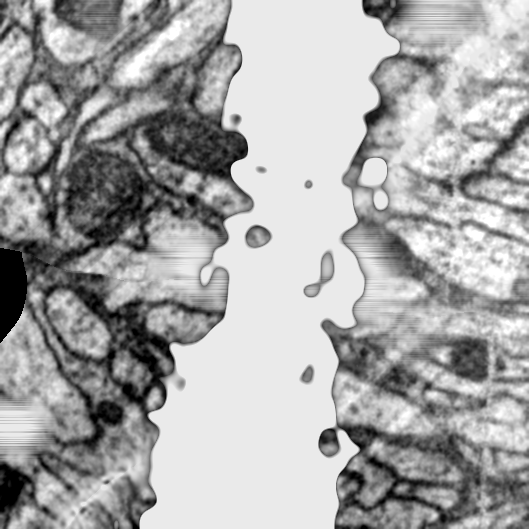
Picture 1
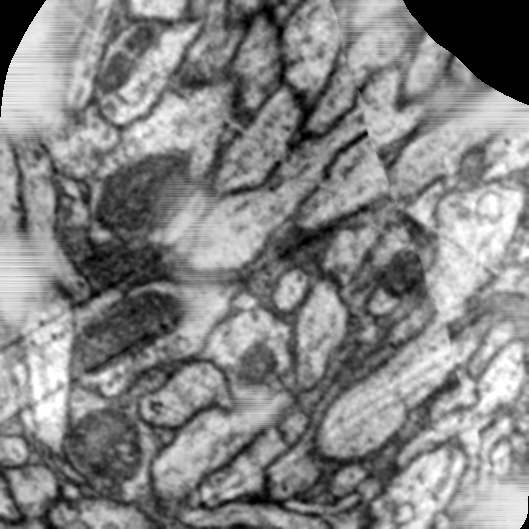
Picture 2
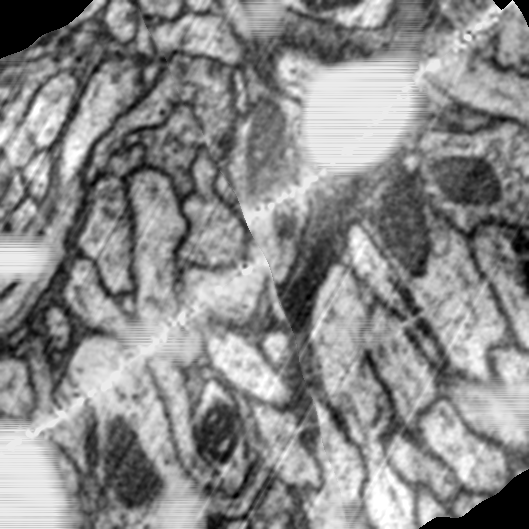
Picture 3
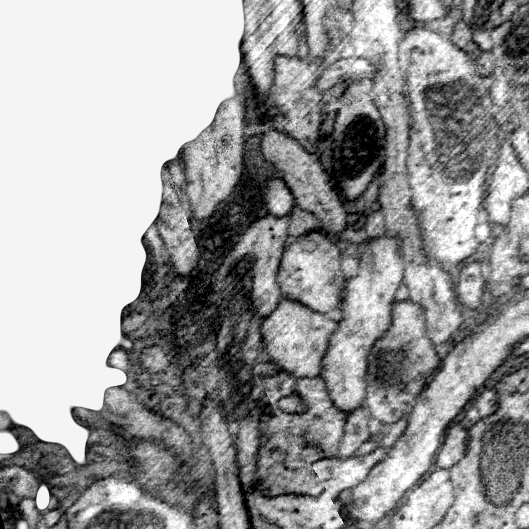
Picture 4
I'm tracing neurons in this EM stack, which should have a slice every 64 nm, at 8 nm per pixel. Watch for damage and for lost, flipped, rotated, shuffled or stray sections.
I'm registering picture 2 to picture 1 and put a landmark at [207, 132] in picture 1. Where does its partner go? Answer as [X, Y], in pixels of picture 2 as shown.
[106, 325]

